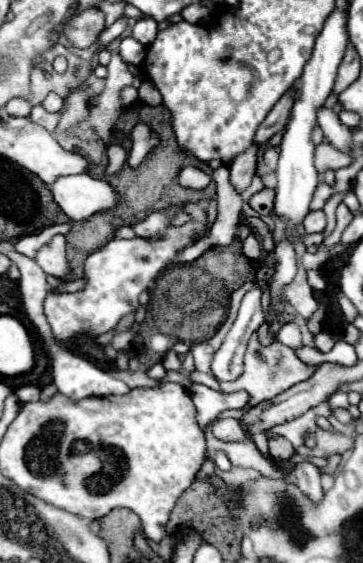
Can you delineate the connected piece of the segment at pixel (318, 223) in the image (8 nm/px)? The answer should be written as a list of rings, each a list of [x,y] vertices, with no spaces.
[[[312,211],[312,213],[308,213],[308,217],[306,217],[306,221],[302,225],[304,225],[306,233],[320,233],[320,231],[324,231],[324,227],[326,227],[326,215],[324,215],[324,211]]]

